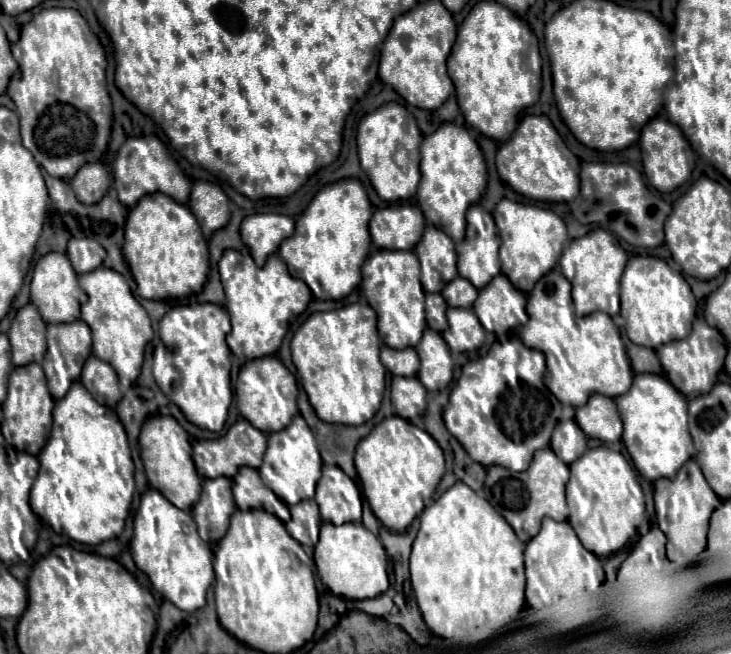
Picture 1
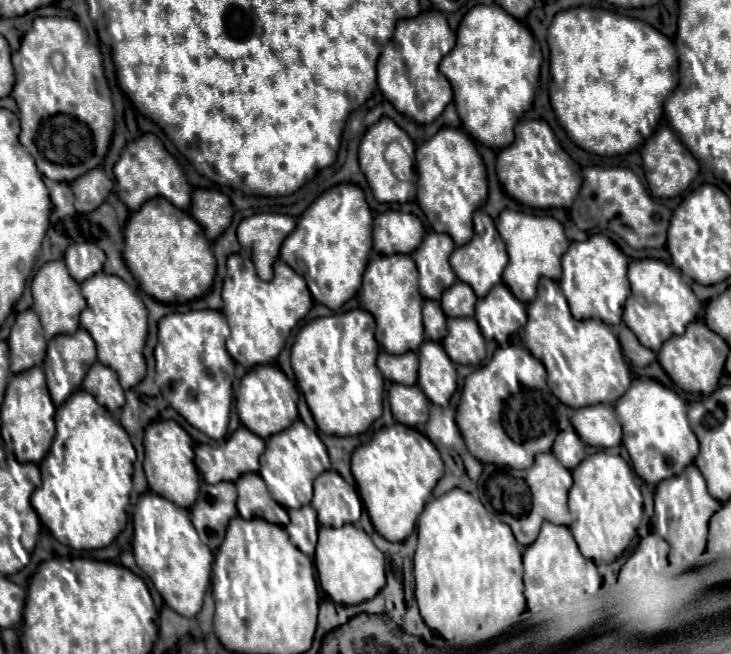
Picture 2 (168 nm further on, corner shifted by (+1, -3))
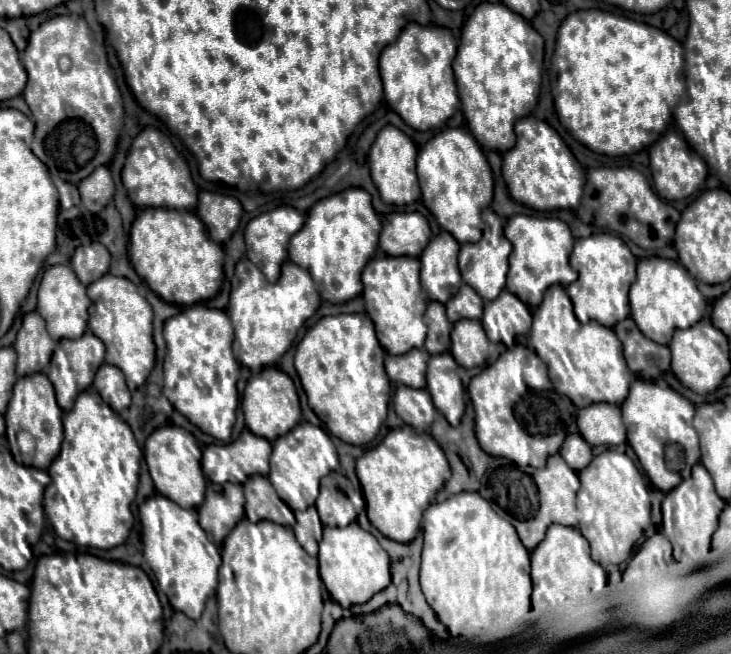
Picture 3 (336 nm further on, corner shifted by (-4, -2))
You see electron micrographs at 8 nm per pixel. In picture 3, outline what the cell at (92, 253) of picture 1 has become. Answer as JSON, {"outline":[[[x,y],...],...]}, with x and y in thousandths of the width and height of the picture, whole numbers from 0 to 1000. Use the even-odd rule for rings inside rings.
{"outline":[[[133,369],[124,370],[122,376],[103,379],[103,385],[97,391],[97,407],[100,407],[105,425],[116,437],[124,434],[124,431],[130,431],[141,419],[146,419],[149,404],[152,404],[149,382]]]}

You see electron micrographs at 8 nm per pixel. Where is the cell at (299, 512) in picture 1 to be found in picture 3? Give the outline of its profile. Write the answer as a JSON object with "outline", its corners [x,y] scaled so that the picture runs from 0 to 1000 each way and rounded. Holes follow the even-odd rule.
{"outline":[[[425,774],[416,781],[405,781],[406,801],[401,806],[401,813],[412,835],[425,847],[434,850],[436,827],[442,817],[442,803],[431,774]]]}

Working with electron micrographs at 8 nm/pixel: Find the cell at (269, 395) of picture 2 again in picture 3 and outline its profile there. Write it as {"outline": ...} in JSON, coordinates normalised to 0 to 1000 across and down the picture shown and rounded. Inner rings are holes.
{"outline":[[[363,563],[352,575],[346,575],[335,590],[330,621],[332,621],[338,654],[352,667],[365,670],[368,676],[393,664],[412,642],[412,621],[409,621],[404,587],[382,563]]]}

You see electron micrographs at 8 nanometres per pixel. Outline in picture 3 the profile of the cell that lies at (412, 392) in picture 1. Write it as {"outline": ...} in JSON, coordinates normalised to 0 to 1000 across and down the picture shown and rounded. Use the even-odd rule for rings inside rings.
{"outline":[[[543,590],[538,606],[538,621],[543,636],[568,657],[587,657],[598,633],[590,606],[584,602],[581,593],[568,596],[560,590]]]}

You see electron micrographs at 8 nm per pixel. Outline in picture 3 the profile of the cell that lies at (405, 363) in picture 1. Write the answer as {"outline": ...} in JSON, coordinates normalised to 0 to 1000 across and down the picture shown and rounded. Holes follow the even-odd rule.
{"outline":[[[570,532],[549,544],[529,541],[527,566],[529,575],[543,587],[554,587],[562,593],[581,593],[584,550],[587,550],[584,535],[570,535]]]}

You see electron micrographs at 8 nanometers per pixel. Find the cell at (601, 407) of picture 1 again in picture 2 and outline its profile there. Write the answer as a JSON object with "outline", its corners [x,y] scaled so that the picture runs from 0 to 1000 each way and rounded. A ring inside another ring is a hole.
{"outline":[[[821,616],[791,625],[782,638],[782,650],[793,671],[813,683],[843,683],[851,674],[848,647],[834,619]]]}

